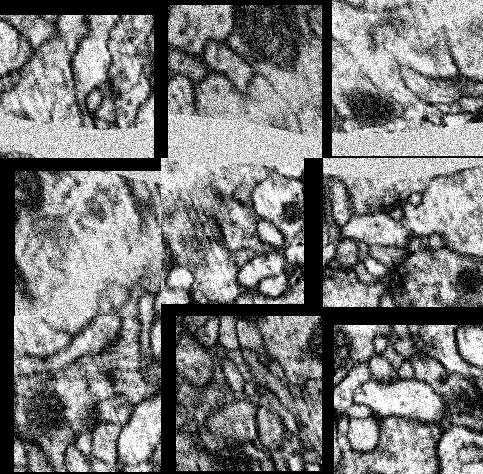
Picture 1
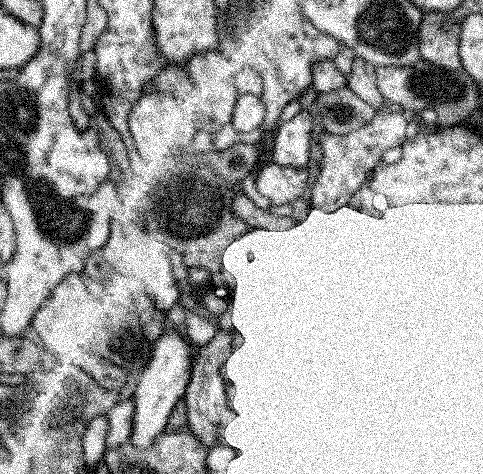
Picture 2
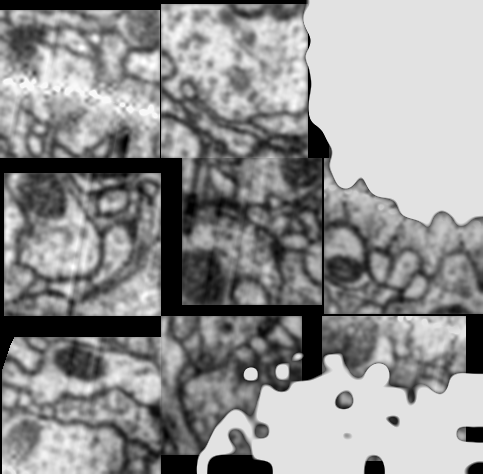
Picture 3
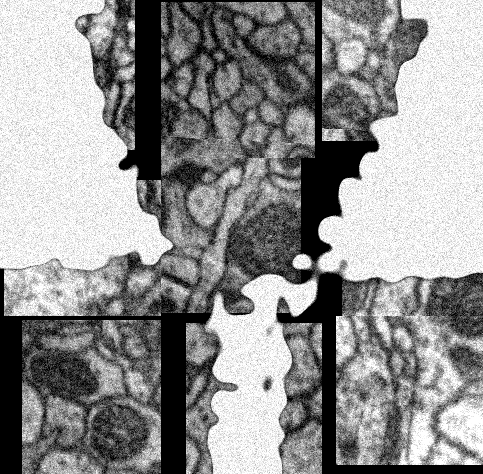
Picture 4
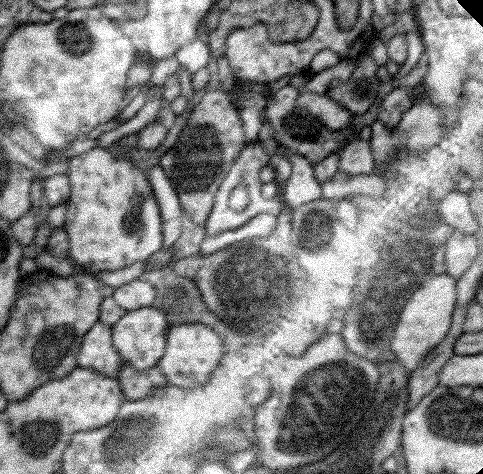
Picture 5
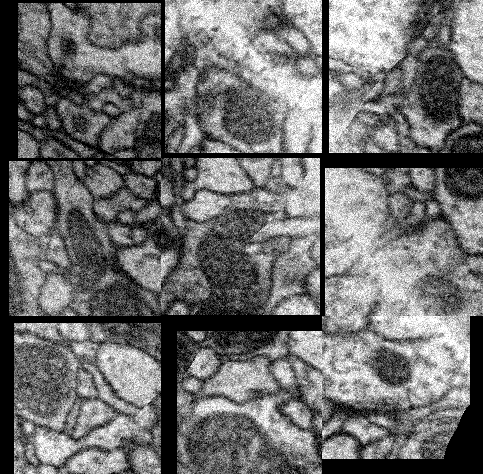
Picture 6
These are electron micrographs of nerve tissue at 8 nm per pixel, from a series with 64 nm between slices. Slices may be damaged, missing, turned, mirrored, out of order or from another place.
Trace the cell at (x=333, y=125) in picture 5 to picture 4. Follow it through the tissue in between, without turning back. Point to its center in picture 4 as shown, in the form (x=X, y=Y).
(x=179, y=80)

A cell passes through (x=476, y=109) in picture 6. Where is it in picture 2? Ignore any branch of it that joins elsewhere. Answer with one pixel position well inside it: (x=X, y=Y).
(x=441, y=47)

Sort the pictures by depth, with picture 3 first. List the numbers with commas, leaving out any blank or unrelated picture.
3, 1, 2, 4, 6, 5

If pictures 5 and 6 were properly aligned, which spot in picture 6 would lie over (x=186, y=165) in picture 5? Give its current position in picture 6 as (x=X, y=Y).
(x=261, y=115)

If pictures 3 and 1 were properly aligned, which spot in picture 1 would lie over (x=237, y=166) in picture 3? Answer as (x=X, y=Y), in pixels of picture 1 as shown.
(x=350, y=270)

